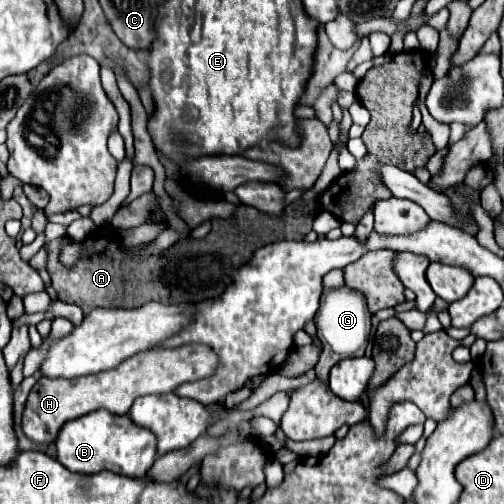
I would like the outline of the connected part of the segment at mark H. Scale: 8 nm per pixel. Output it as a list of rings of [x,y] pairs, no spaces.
[[[183,345],[137,353],[125,359],[119,367],[93,375],[83,375],[75,379],[41,377],[37,385],[31,389],[29,399],[25,403],[23,431],[35,443],[53,443],[61,425],[69,419],[87,415],[97,409],[107,409],[115,415],[127,415],[137,397],[171,393],[183,383],[213,377],[217,365],[219,365],[217,353],[207,345]]]

